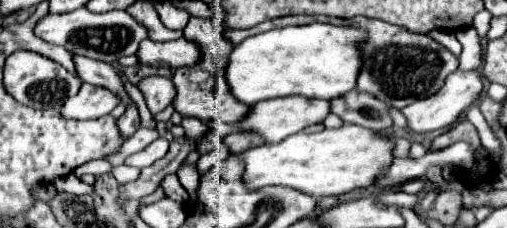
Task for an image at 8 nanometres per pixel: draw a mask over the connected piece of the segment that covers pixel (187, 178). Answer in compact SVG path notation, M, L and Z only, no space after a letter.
M181 166L177 170L177 176L179 176L179 182L181 186L187 190L189 194L189 204L195 206L197 204L197 188L199 188L199 174L195 172L195 166Z

